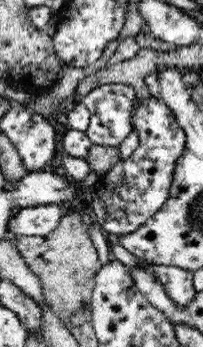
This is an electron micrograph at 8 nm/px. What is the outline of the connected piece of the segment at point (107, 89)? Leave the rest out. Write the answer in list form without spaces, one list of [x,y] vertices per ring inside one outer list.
[[[105,84],[91,89],[85,97],[80,99],[90,111],[90,122],[87,138],[94,145],[119,147],[124,139],[134,131],[132,122],[132,111],[137,105],[138,97],[136,91],[125,84]]]

